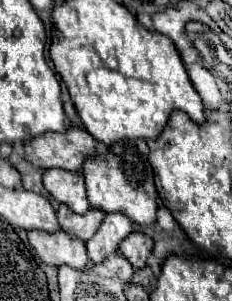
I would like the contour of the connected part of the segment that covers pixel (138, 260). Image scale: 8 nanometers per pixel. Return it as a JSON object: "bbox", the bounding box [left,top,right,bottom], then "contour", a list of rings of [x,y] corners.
{"bbox":[119,231,153,269],"contour":[[[133,231],[131,235],[127,235],[127,239],[119,243],[119,251],[129,259],[133,269],[143,269],[149,253],[153,251],[153,239],[145,233]]]}

